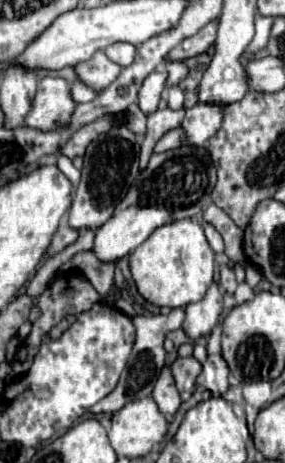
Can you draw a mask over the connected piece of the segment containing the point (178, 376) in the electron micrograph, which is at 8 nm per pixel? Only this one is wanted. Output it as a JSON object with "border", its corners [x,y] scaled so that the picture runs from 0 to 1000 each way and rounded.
{"border":[[[621,771],[614,784],[600,784],[600,797],[614,810],[621,840],[642,849],[684,836],[684,819],[705,806],[705,784],[684,771]]]}

